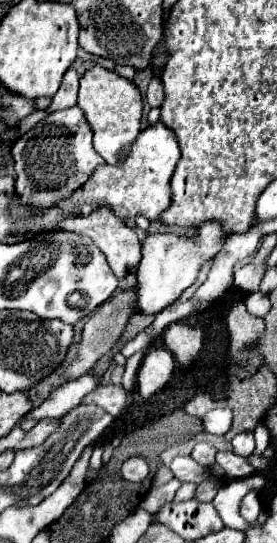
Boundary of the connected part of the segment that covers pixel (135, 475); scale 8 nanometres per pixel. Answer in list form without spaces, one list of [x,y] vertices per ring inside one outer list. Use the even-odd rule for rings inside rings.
[[[128,457],[122,465],[122,477],[126,481],[142,481],[148,475],[148,463],[142,457]]]

